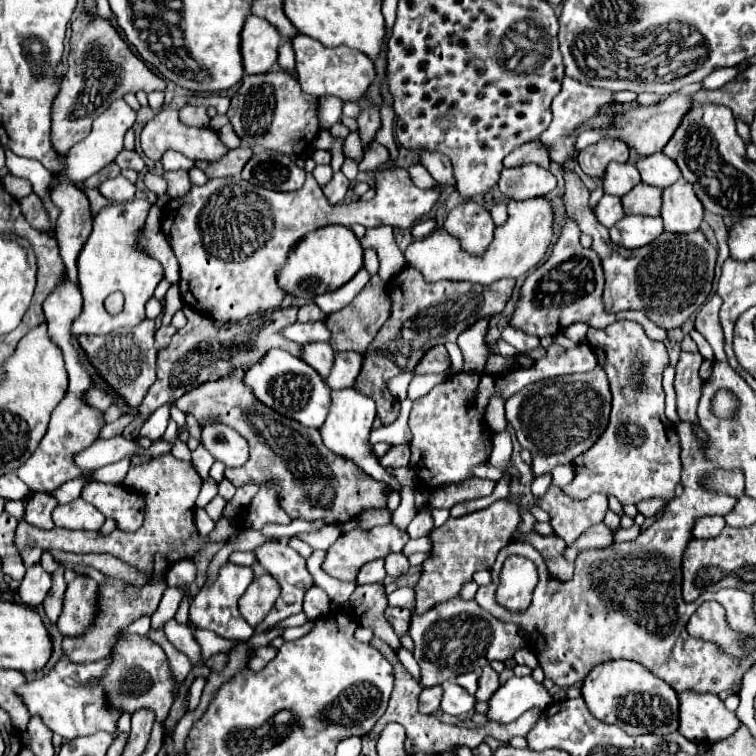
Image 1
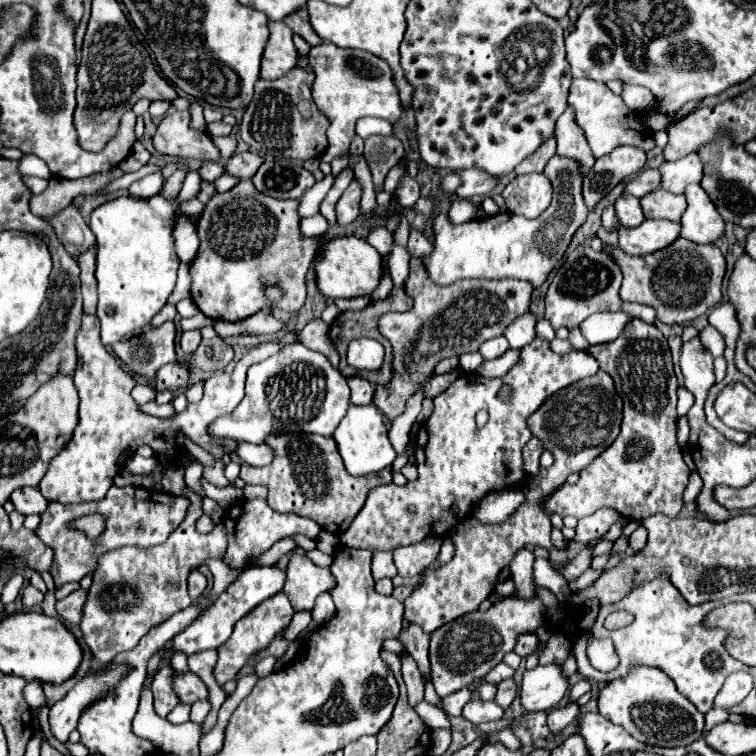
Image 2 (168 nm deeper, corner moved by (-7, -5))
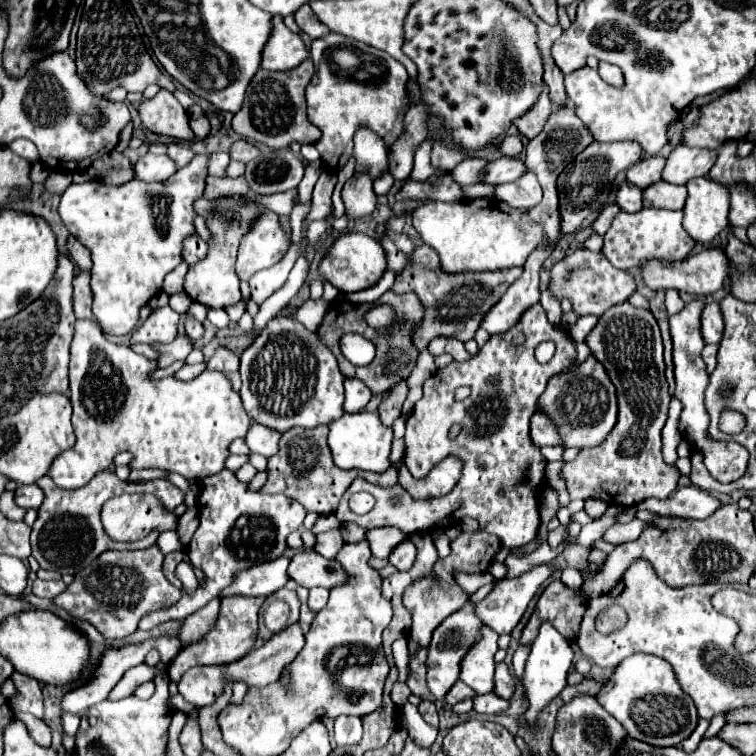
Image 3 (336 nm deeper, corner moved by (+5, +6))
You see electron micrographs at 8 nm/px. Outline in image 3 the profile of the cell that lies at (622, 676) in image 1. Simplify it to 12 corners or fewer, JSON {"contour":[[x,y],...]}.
{"contour":[[620,662],[596,694],[650,746],[680,746],[698,726],[672,666]]}

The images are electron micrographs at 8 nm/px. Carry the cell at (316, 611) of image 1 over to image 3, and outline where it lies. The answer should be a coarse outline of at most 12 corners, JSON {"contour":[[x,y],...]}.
{"contour":[[312,588],[308,606],[318,612],[328,602],[326,588]]}

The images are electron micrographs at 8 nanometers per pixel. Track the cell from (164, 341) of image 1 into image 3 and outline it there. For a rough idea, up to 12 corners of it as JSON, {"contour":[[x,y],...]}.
{"contour":[[186,320],[184,330],[192,340],[204,336],[204,326],[198,320]]}

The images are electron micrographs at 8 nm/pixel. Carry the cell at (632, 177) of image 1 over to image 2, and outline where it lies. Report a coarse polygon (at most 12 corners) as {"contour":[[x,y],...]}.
{"contour":[[644,169],[624,191],[644,197],[660,187],[658,169]]}

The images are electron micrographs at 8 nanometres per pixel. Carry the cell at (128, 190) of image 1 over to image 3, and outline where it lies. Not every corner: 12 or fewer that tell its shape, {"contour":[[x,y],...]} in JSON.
{"contour":[[146,154],[134,164],[136,178],[160,182],[176,172],[170,156]]}

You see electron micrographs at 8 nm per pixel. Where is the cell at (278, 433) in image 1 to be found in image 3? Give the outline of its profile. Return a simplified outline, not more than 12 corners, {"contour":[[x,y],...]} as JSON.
{"contour":[[328,426],[292,428],[268,458],[262,492],[282,492],[308,512],[334,514],[362,476],[382,488],[376,476],[336,468]]}

